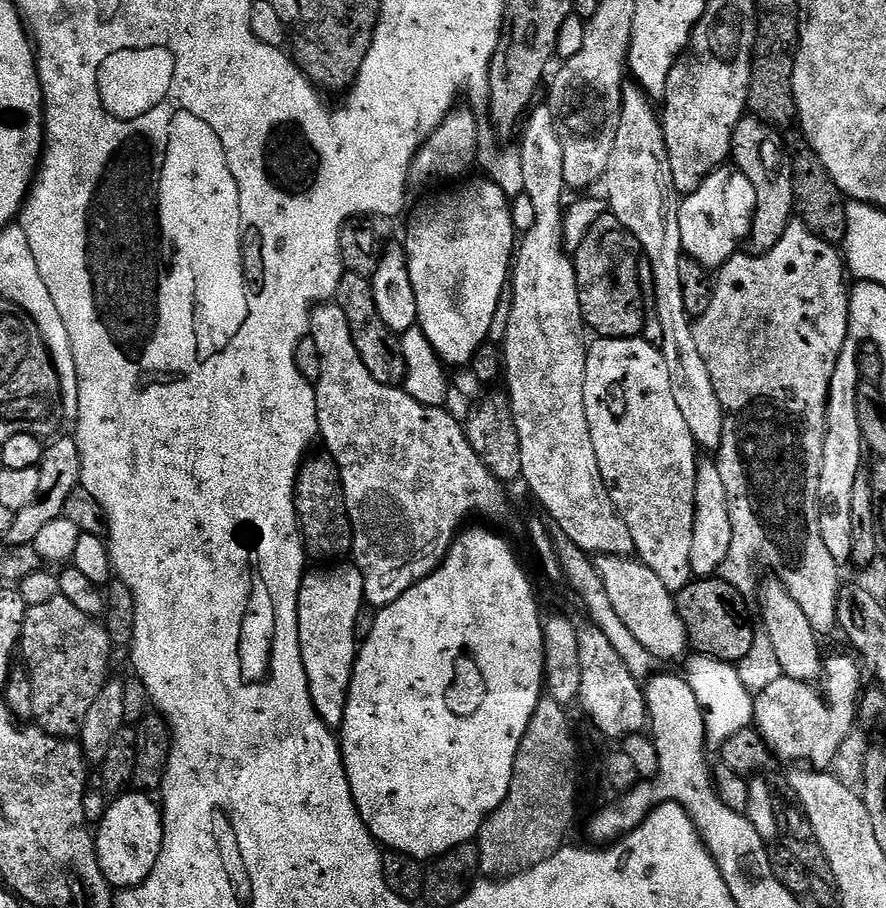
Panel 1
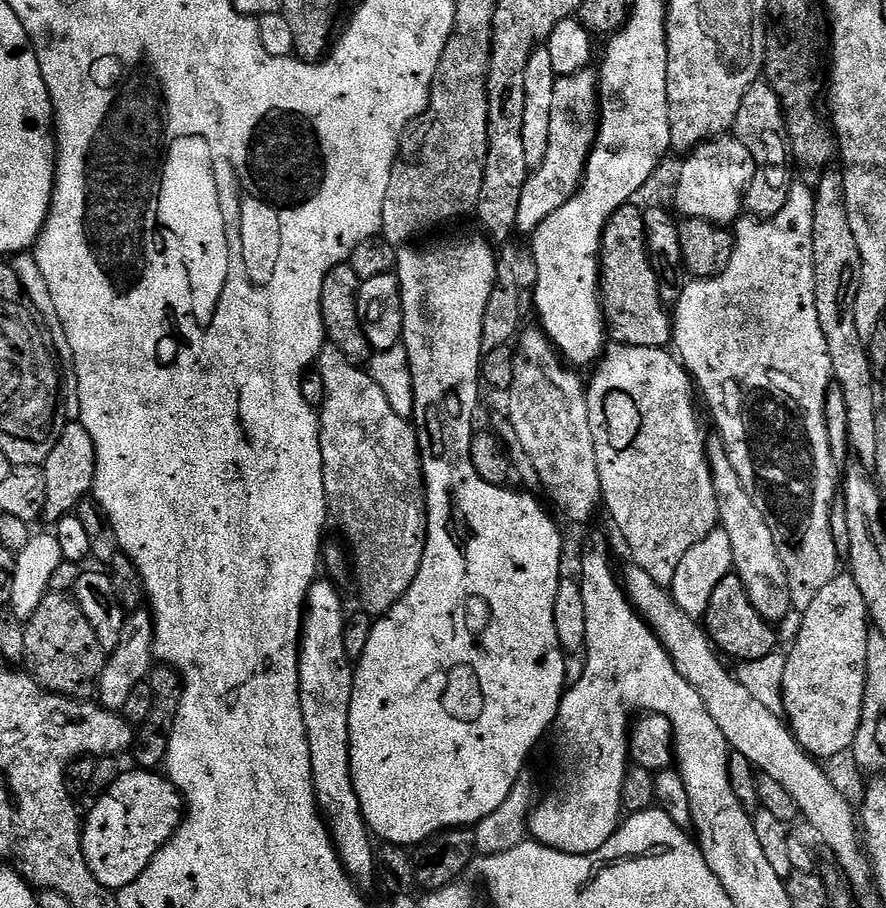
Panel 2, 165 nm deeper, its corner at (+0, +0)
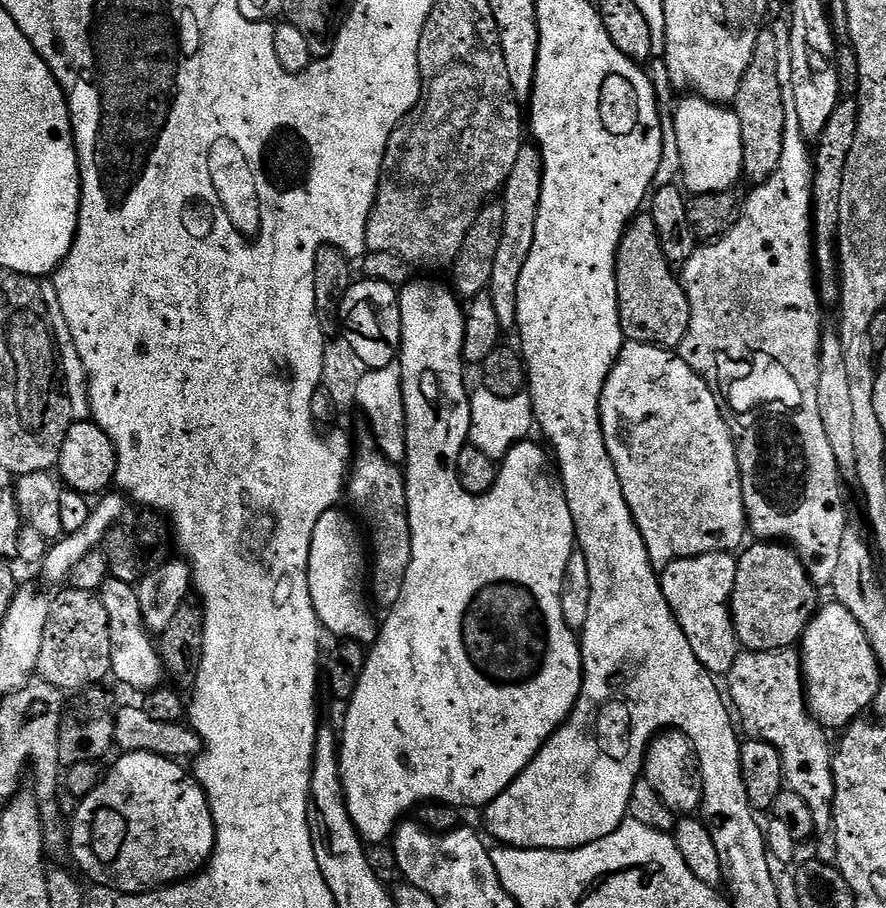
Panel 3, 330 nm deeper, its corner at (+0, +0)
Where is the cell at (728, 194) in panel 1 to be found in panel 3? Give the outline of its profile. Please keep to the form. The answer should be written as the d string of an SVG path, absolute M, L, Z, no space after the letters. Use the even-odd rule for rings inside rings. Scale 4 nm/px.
M695 94L685 95L685 100L676 108L676 117L670 124L670 132L676 135L676 148L680 151L680 172L684 175L683 187L687 189L692 196L701 196L702 194L714 194L715 192L727 192L737 187L736 183L742 180L744 176L744 151L742 150L742 122L738 122L738 114L731 108L722 104L711 104L709 100L703 100L701 96Z

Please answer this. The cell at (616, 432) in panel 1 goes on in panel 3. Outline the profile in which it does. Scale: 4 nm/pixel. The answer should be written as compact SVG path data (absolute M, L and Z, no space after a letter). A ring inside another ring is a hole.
M625 343L620 352L620 357L616 360L616 365L612 367L612 373L608 376L606 386L602 390L600 421L606 438L606 450L618 470L618 478L622 482L622 494L630 506L634 522L646 542L650 562L655 568L662 570L670 562L691 556L714 554L715 552L735 553L745 543L745 541L743 542L744 532L746 536L749 531L748 514L744 505L744 486L736 457L736 439L732 437L730 426L724 420L724 414L720 410L720 402L716 393L694 369L686 366L686 362L675 351L659 348L656 344Z

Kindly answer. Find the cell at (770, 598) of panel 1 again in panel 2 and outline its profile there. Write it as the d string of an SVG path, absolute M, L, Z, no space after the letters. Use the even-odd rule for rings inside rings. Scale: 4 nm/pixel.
M719 435L707 437L706 451L708 466L712 471L714 494L718 502L719 527L726 530L726 538L730 538L732 551L732 567L734 574L742 582L754 610L758 610L761 618L769 622L777 622L788 611L794 608L792 595L788 593L788 580L784 577L784 568L774 546L774 538L770 534L770 526L766 526L766 518L758 506L746 494L734 466L730 466L730 458L724 449Z

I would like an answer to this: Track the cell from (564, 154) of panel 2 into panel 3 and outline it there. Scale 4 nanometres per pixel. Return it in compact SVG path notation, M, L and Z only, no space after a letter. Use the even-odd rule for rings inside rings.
M525 146L520 149L514 162L514 170L510 170L508 181L502 189L504 205L504 225L502 226L502 242L498 246L498 254L494 258L494 274L488 284L488 292L492 295L494 309L497 310L501 329L512 330L516 326L518 310L518 278L522 278L522 266L526 266L526 258L530 258L530 246L534 246L534 226L538 222L538 202L542 182L540 176L544 172L544 159L540 157L540 149Z

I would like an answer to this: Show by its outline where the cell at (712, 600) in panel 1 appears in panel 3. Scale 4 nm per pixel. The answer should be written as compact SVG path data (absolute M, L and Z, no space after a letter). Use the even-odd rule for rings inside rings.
M760 542L757 545L757 548L745 547L736 562L732 595L736 637L740 639L741 649L749 652L791 649L803 640L806 626L810 626L816 617L818 586L810 578L795 548L783 542Z

